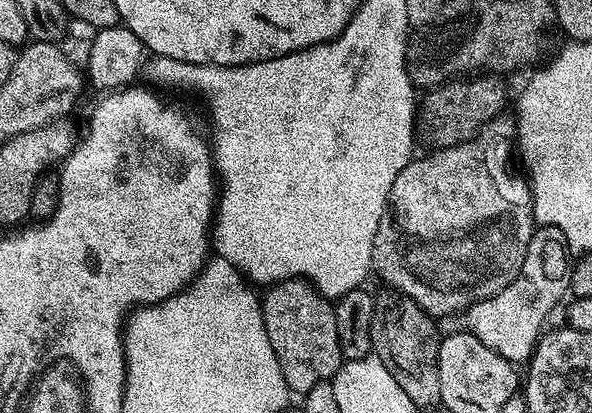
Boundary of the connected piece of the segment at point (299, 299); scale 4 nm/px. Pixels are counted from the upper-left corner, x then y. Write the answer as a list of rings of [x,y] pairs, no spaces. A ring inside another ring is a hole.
[[[304,286],[300,293],[290,293],[288,300],[289,304],[280,300],[263,301],[264,325],[289,393],[307,394],[318,382],[332,380],[340,369],[342,357],[340,343],[336,340],[336,321],[333,309],[319,304],[324,302],[318,299],[316,289],[311,286]],[[279,316],[284,316],[284,320],[276,320]]]

